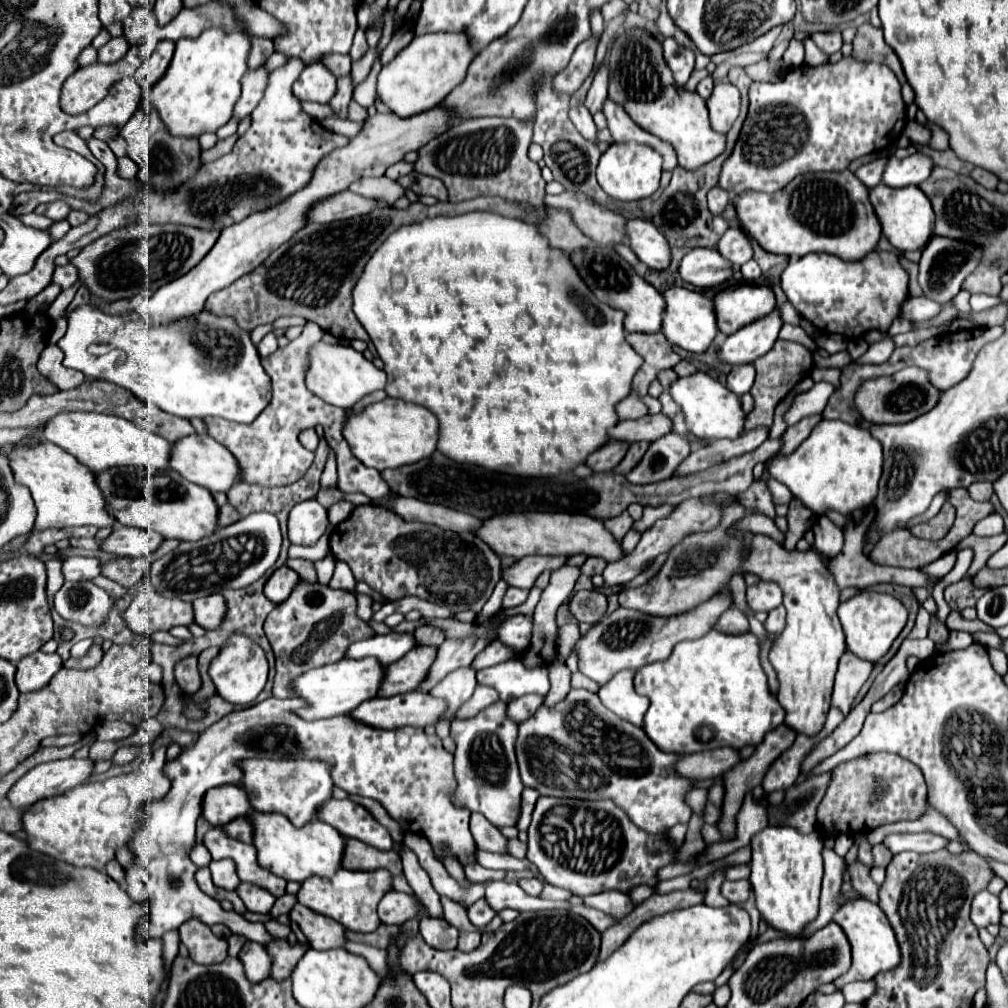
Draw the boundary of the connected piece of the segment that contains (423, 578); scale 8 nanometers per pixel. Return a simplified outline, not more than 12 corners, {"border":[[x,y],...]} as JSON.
{"border":[[355,507],[329,547],[391,603],[481,611],[479,537]]}

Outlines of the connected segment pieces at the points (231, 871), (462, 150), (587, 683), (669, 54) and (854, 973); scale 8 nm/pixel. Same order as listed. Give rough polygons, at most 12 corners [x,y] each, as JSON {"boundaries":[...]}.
{"boundaries":[[[231,859],[209,863],[213,883],[235,889],[239,877]],[[535,119],[461,121],[413,167],[453,203],[499,195],[543,205],[527,157]],[[580,672],[572,674],[571,689],[587,689],[597,693],[596,682]],[[673,39],[663,41],[665,63],[683,87],[695,67],[695,53]],[[845,903],[833,921],[853,965],[833,981],[869,981],[901,963],[891,923],[877,903]]]}

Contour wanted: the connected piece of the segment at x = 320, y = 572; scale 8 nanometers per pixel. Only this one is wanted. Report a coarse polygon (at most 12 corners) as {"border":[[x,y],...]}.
{"border":[[315,561],[317,579],[329,583],[333,575],[333,561]]}

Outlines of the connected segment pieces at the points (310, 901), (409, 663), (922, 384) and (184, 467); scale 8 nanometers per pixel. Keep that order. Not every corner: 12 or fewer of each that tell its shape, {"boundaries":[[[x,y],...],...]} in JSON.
{"boundaries":[[[389,871],[309,877],[297,901],[345,929],[379,927]],[[435,647],[383,667],[377,697],[409,693],[425,679]],[[915,367],[915,383],[867,379],[855,407],[869,423],[907,423],[941,391]],[[209,435],[173,445],[171,467],[211,493],[241,483],[237,459]]]}

